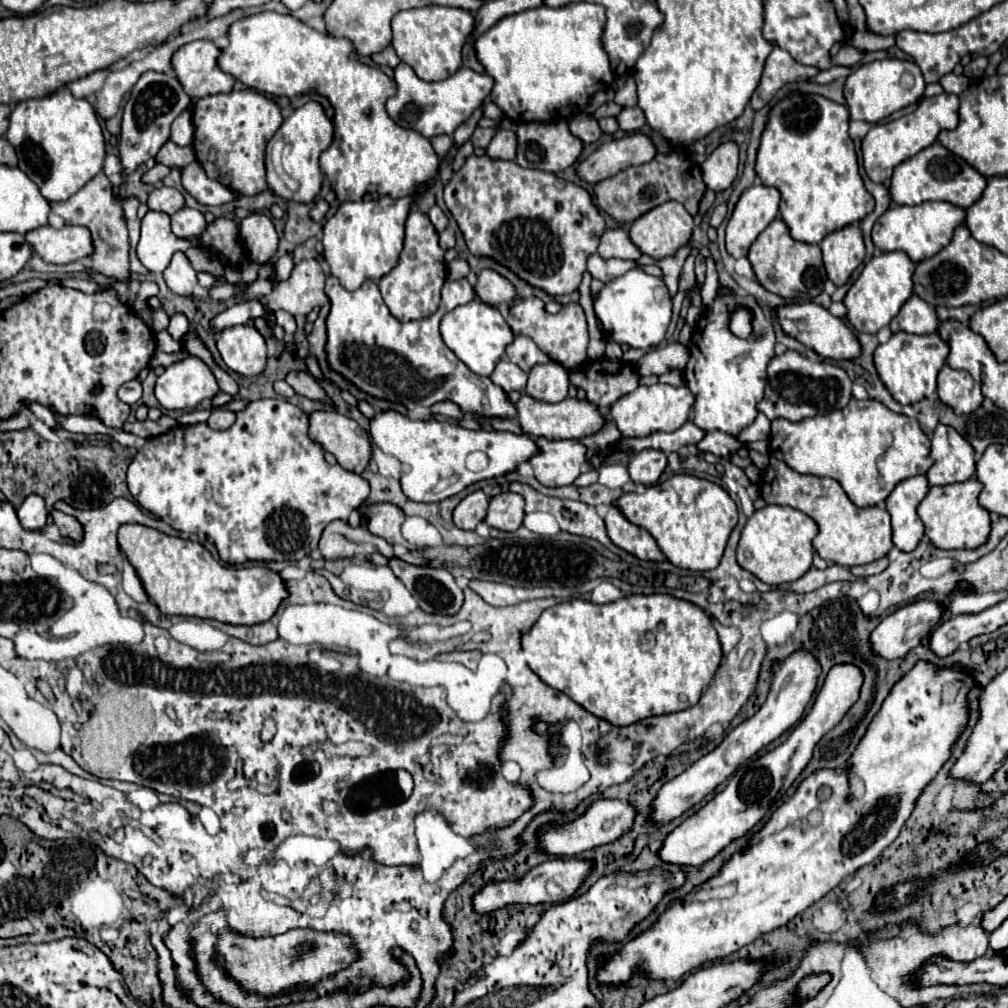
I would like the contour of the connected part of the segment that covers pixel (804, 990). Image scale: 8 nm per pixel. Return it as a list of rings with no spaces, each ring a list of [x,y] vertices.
[[[829,974],[807,976],[807,978],[801,980],[801,984],[799,984],[799,996],[801,996],[801,998],[813,998],[827,982],[829,982]]]

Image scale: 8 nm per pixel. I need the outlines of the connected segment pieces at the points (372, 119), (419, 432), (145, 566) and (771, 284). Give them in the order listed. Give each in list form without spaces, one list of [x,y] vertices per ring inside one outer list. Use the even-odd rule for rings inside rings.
[[[259,12],[235,22],[229,28],[229,46],[221,52],[217,64],[223,72],[231,74],[233,78],[241,80],[247,88],[253,88],[257,92],[287,98],[317,92],[319,96],[325,96],[331,102],[335,110],[333,114],[335,136],[331,146],[321,154],[319,164],[323,176],[337,194],[339,202],[361,200],[363,194],[377,192],[379,188],[381,194],[387,194],[391,198],[403,198],[415,192],[419,184],[431,180],[439,170],[439,156],[435,154],[429,138],[425,138],[415,130],[401,128],[399,124],[393,122],[393,118],[385,110],[387,98],[397,94],[395,80],[389,78],[381,68],[359,62],[353,56],[353,42],[347,38],[321,34],[289,14],[285,16],[277,12]]]
[[[381,412],[377,418],[371,420],[371,440],[389,456],[411,466],[407,474],[401,476],[403,494],[415,502],[441,502],[453,494],[459,494],[467,486],[489,480],[501,478],[509,472],[515,472],[519,464],[531,460],[539,454],[539,446],[529,434],[513,434],[501,430],[467,430],[451,422],[437,422],[437,420],[411,420],[401,416],[399,412]],[[475,450],[481,450],[489,456],[489,466],[481,472],[471,472],[465,464],[467,456]],[[459,474],[459,478],[449,486],[443,484],[447,476]]]
[[[141,524],[121,526],[119,546],[137,570],[149,600],[167,616],[179,614],[235,626],[255,626],[267,622],[289,596],[283,578],[267,566],[223,566],[199,542],[173,538]]]
[[[775,218],[753,242],[753,246],[749,248],[749,262],[759,284],[787,300],[811,300],[823,292],[823,284],[827,280],[821,260],[821,248],[817,244],[793,240],[787,224],[781,218]]]

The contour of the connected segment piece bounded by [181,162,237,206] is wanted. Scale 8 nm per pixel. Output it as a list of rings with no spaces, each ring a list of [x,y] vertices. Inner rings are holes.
[[[191,162],[181,170],[181,182],[183,182],[183,188],[199,204],[205,204],[205,206],[223,206],[237,198],[237,194],[231,188],[215,180],[209,180],[205,170],[197,162]]]

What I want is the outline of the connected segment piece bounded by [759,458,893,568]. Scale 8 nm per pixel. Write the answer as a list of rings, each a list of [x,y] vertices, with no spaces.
[[[771,458],[769,464],[771,464],[769,470],[763,472],[759,480],[763,500],[767,504],[791,506],[811,516],[819,526],[819,534],[813,540],[813,548],[823,560],[851,568],[851,566],[875,562],[889,554],[889,550],[893,548],[893,540],[891,540],[893,528],[891,528],[891,516],[885,508],[879,506],[857,508],[847,498],[845,490],[837,480],[793,472],[785,462],[777,458]]]

